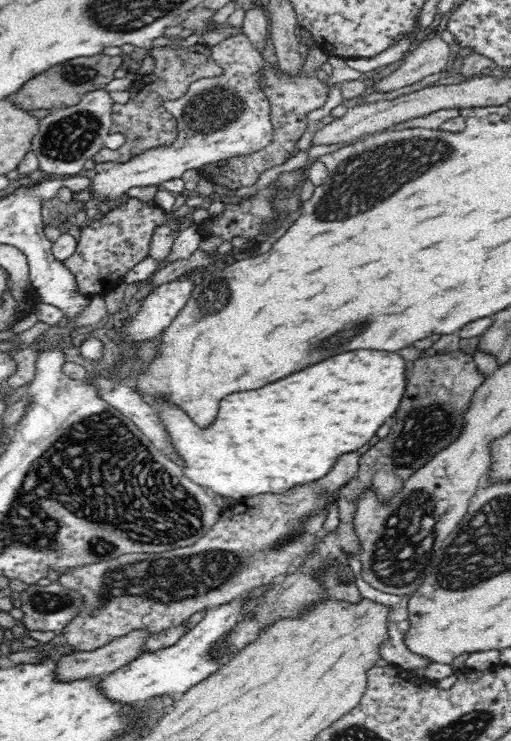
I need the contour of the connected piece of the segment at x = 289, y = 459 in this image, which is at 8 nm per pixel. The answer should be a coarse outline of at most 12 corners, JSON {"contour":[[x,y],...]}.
{"contour":[[342,352],[153,406],[183,475],[237,502],[319,480],[400,406],[402,356]]}

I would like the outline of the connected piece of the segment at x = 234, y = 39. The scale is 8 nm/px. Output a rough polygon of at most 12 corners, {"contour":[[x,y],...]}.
{"contour":[[244,33],[220,76],[164,101],[178,138],[85,171],[98,201],[272,142],[268,65]]}

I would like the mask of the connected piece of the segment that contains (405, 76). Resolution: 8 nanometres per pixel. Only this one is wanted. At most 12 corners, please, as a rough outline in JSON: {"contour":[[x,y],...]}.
{"contour":[[442,37],[422,40],[376,92],[410,86],[448,66]]}

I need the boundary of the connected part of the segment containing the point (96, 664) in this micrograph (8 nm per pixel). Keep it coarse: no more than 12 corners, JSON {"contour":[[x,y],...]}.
{"contour":[[145,630],[60,655],[61,682],[98,682],[138,657]]}

